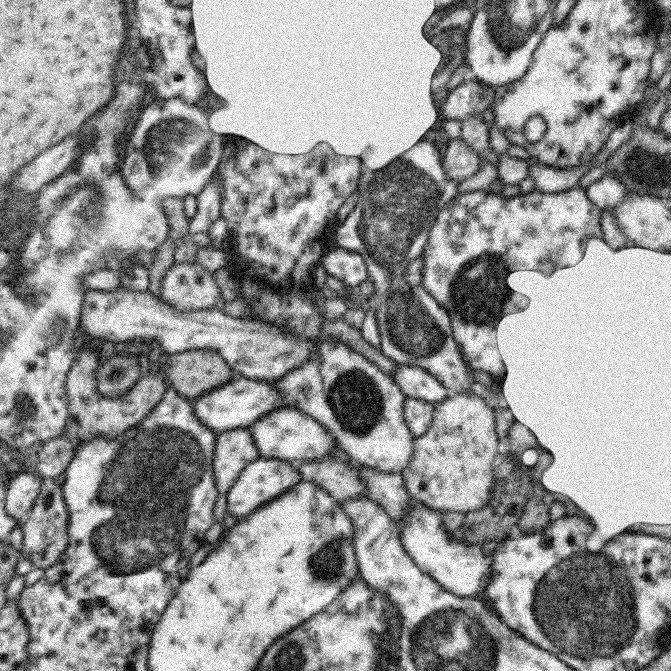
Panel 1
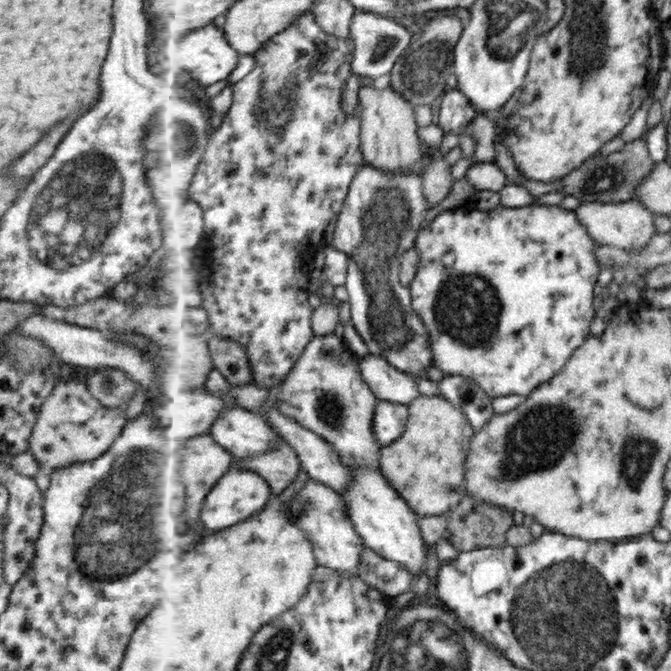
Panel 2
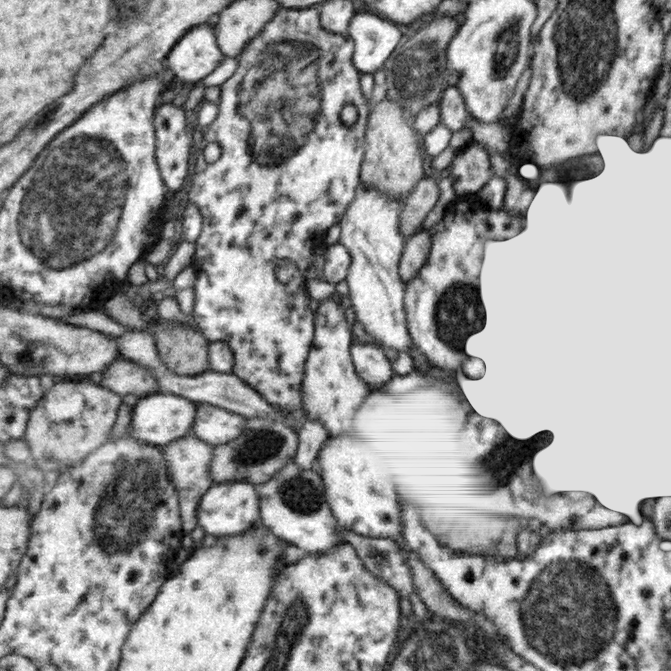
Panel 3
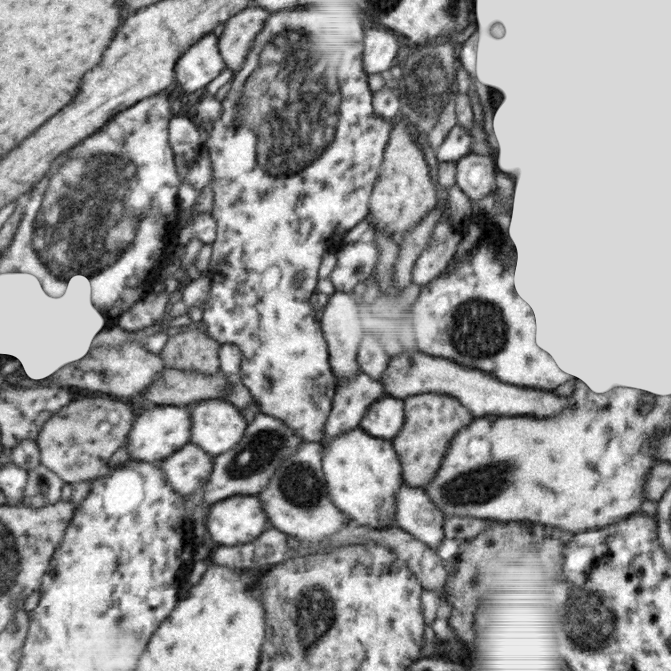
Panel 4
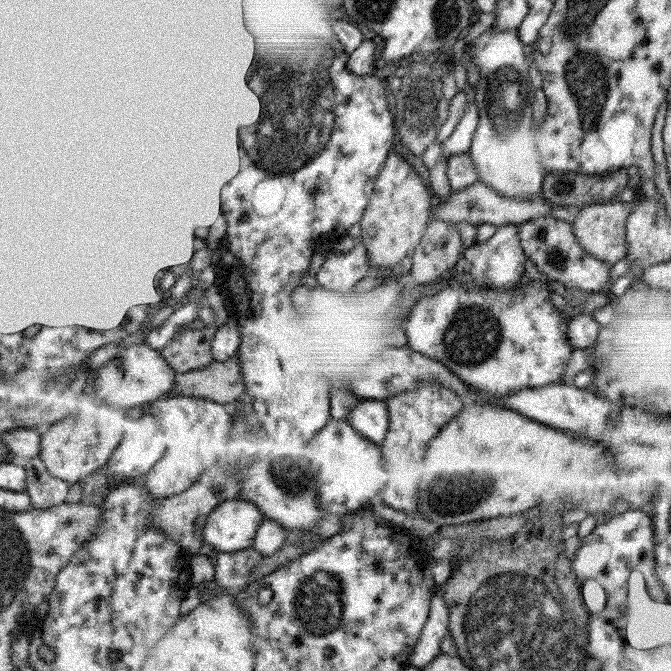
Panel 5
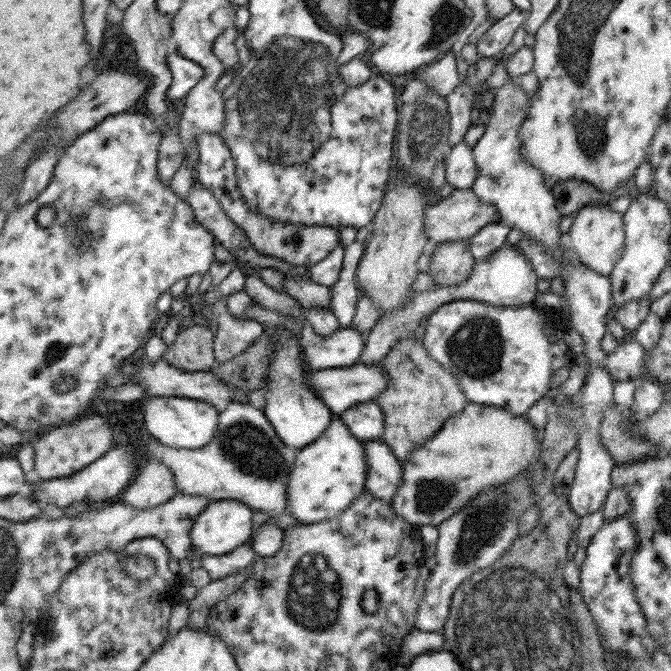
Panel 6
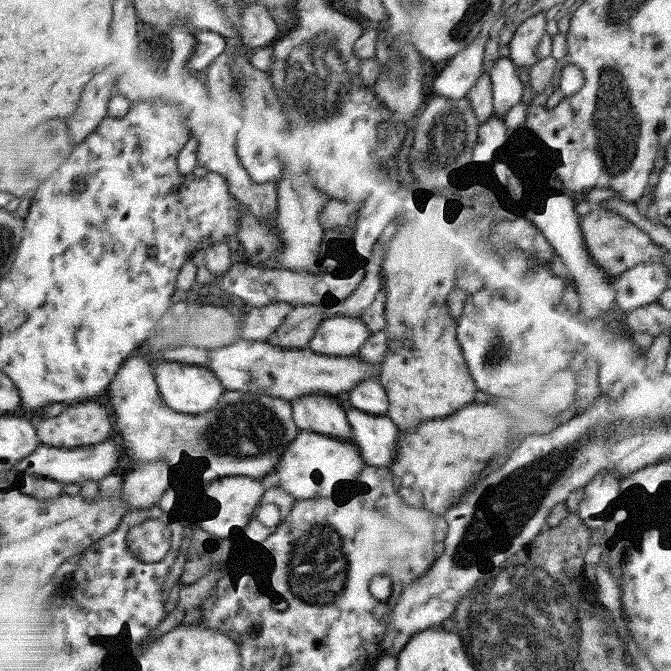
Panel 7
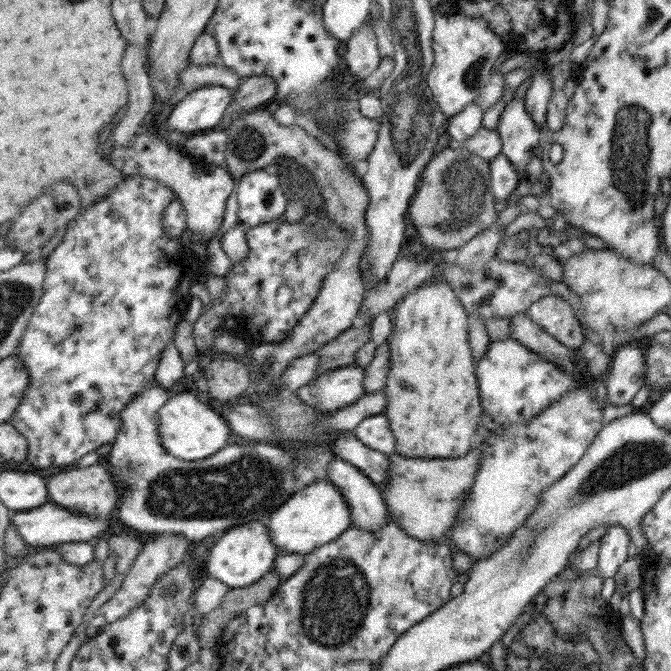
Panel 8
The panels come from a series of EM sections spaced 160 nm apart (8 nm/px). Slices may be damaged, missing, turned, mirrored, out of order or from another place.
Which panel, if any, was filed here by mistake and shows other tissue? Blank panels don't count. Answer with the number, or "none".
none

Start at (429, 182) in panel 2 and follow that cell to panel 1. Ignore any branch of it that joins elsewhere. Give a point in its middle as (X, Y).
(461, 162)

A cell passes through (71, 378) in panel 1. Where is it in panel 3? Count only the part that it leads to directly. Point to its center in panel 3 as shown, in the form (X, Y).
(76, 418)

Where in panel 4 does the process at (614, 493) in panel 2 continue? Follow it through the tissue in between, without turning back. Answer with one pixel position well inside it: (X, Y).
(587, 468)

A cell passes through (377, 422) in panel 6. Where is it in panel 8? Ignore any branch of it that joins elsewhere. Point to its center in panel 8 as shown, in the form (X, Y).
(377, 433)

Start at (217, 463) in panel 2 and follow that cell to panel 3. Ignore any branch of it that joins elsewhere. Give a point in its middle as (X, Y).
(191, 460)

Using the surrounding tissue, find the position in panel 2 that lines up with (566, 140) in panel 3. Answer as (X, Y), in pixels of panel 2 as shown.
(569, 147)

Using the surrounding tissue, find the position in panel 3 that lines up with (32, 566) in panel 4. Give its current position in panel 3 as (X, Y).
(14, 557)

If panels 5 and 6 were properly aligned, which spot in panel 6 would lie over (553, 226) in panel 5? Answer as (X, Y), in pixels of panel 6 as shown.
(558, 227)

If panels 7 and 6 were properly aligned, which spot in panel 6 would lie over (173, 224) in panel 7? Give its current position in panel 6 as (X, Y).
(144, 252)

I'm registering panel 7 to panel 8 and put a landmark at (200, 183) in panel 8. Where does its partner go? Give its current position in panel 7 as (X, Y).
(194, 133)

